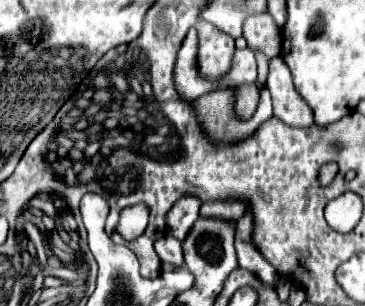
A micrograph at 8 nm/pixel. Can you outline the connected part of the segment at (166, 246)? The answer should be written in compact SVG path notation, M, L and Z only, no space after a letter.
M172 235L160 237L158 241L155 241L155 251L162 261L182 267L182 243L176 237Z

